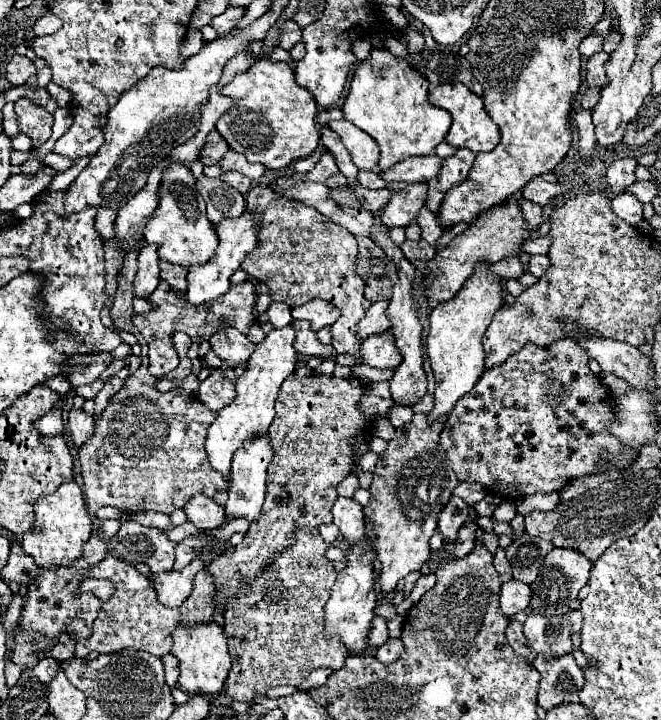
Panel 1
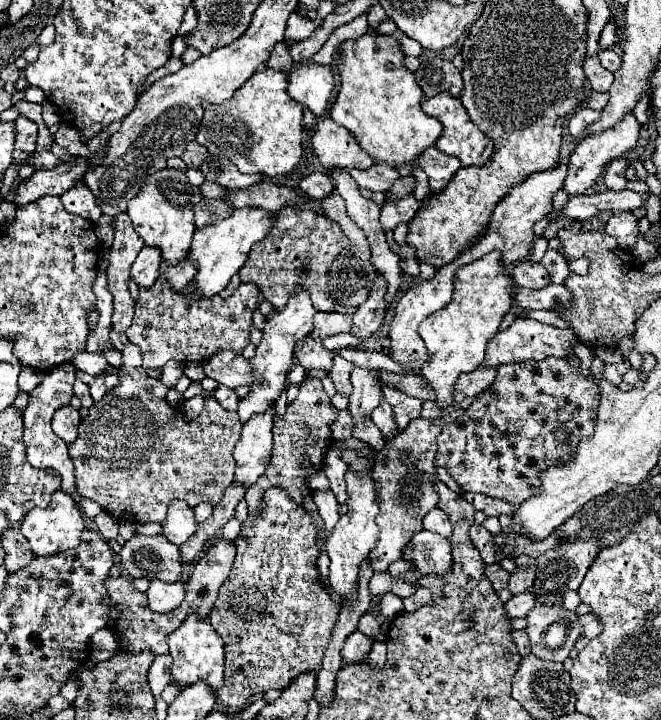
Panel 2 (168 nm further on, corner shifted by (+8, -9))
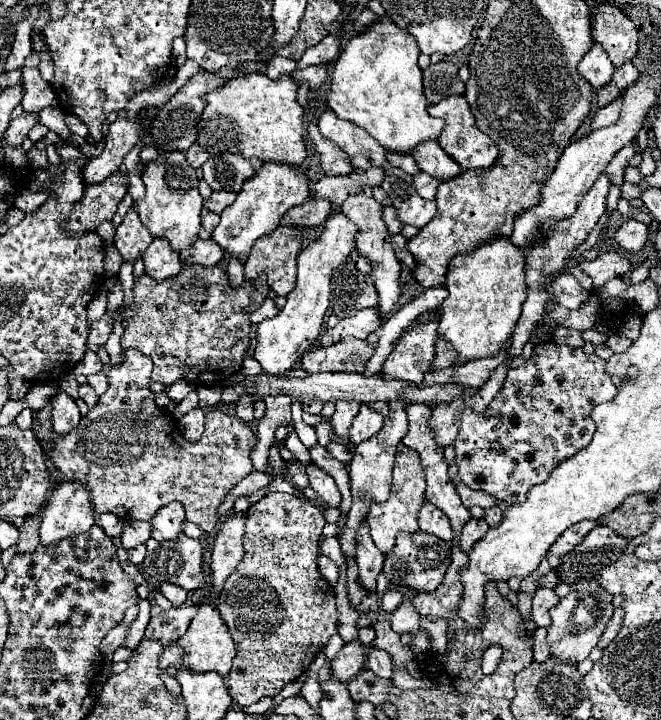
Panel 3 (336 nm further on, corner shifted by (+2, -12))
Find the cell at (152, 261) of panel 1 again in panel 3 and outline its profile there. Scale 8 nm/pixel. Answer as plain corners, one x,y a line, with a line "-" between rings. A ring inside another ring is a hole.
153,238
151,246
143,252
143,262
147,274
157,280
171,278
183,268
179,254
163,238

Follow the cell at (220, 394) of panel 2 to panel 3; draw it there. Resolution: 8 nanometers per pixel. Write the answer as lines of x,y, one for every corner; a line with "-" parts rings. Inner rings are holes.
241,396
239,402
235,404
235,414
245,420
245,422
253,422
253,396

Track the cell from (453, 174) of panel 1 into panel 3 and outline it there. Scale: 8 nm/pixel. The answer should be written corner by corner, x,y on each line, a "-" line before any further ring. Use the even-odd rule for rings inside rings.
437,142
419,144
419,148
415,148
411,156
423,172
431,172
431,176
437,176
439,180
451,180
461,172
459,164
451,160
451,156
447,156
447,152
443,152

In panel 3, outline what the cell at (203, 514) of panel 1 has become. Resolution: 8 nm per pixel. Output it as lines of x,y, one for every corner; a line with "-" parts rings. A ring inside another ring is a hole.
171,502
159,508
155,512
155,518
151,518
151,538
155,540
175,540
177,534
183,530
185,522
185,510
183,504

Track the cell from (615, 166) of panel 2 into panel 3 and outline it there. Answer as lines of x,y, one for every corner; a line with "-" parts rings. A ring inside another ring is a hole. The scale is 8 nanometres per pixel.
629,142
629,144
625,144
615,156
613,156
613,160
609,162
609,166
607,166
607,176
609,176
609,180
611,180
611,184
617,184
617,186
621,186
623,184
623,172
625,172
625,168
629,166
629,160
633,158
633,154
635,154
635,148
633,148
633,144

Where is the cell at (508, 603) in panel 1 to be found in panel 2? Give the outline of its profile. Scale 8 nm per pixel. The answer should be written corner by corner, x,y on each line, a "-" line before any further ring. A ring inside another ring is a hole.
521,593
511,597
503,607
505,607
505,615
509,619
517,619
517,617
525,617
531,609
533,609
535,597
531,593

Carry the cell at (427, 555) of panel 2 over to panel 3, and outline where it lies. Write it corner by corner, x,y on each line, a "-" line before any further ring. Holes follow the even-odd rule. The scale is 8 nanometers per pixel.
401,532
397,536
393,550
385,554
383,574
389,580
389,588
401,584
417,592
433,592
445,578
449,564
451,564
451,546
445,540
439,540
437,536
423,532
413,532
413,534

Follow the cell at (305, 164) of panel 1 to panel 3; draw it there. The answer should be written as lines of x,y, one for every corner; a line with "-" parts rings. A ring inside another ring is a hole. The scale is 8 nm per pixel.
325,110
319,120
319,132
335,142
341,150
345,150
353,162
355,168
367,170
373,166
383,166
385,162
385,148
373,140
373,136
369,136
363,128
351,124
349,120
341,120
337,118
331,110

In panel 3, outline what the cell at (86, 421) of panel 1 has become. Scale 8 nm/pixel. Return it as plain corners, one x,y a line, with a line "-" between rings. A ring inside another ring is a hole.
59,390
55,394
55,400
51,400
51,424
53,424
53,430
57,434
69,434
77,422
81,420
81,414
79,414
79,408
75,404
75,400
65,394
63,390

